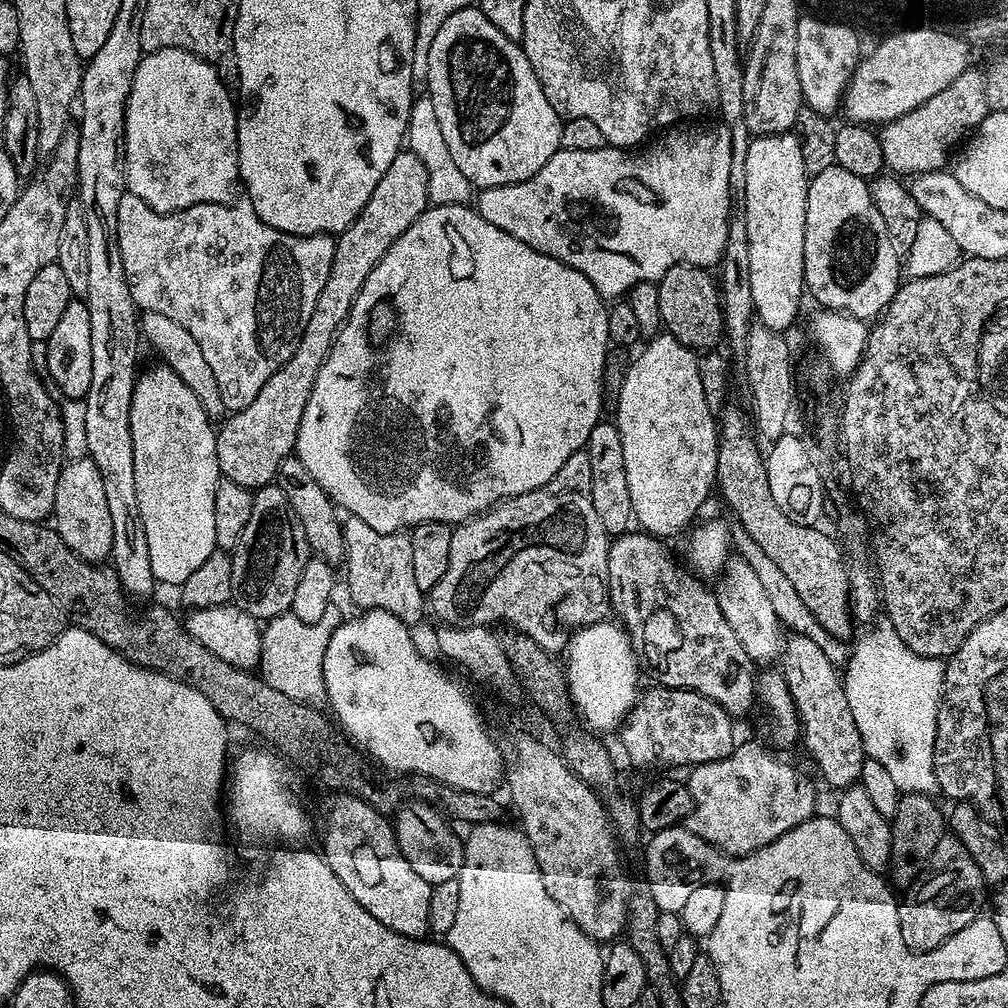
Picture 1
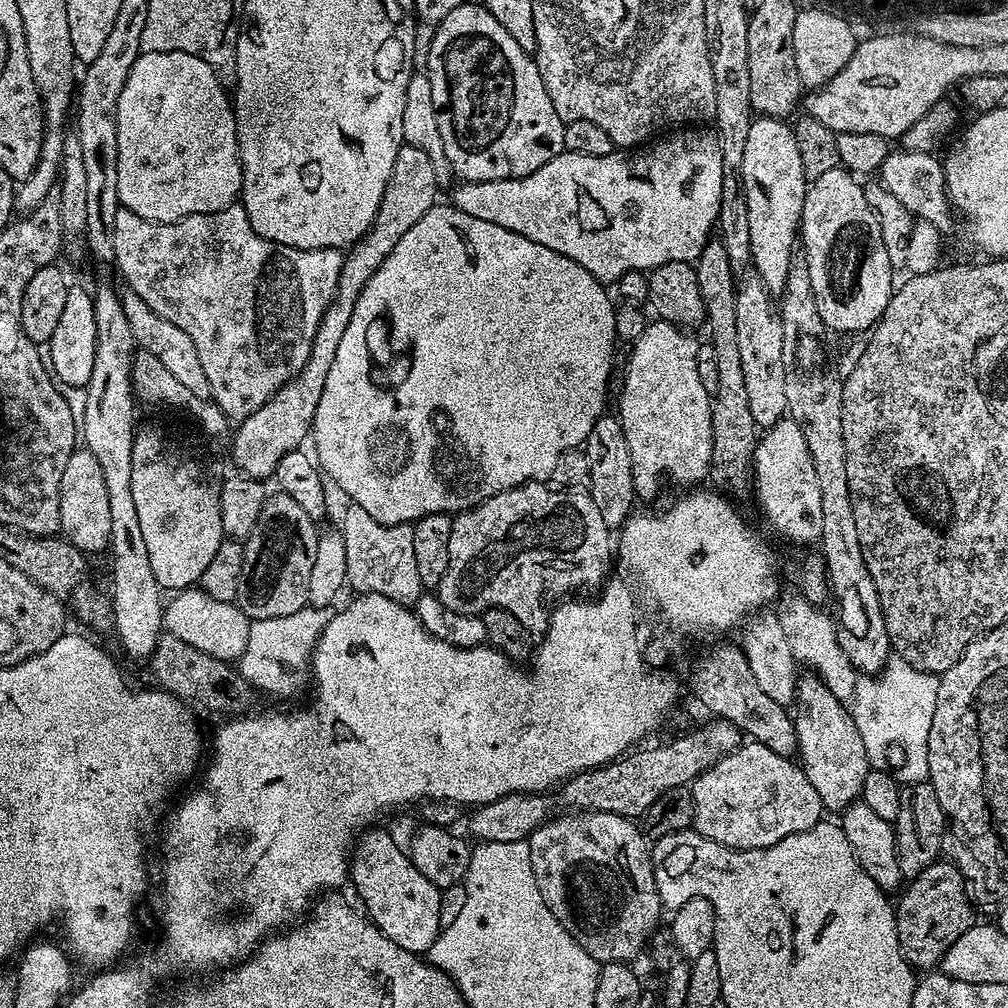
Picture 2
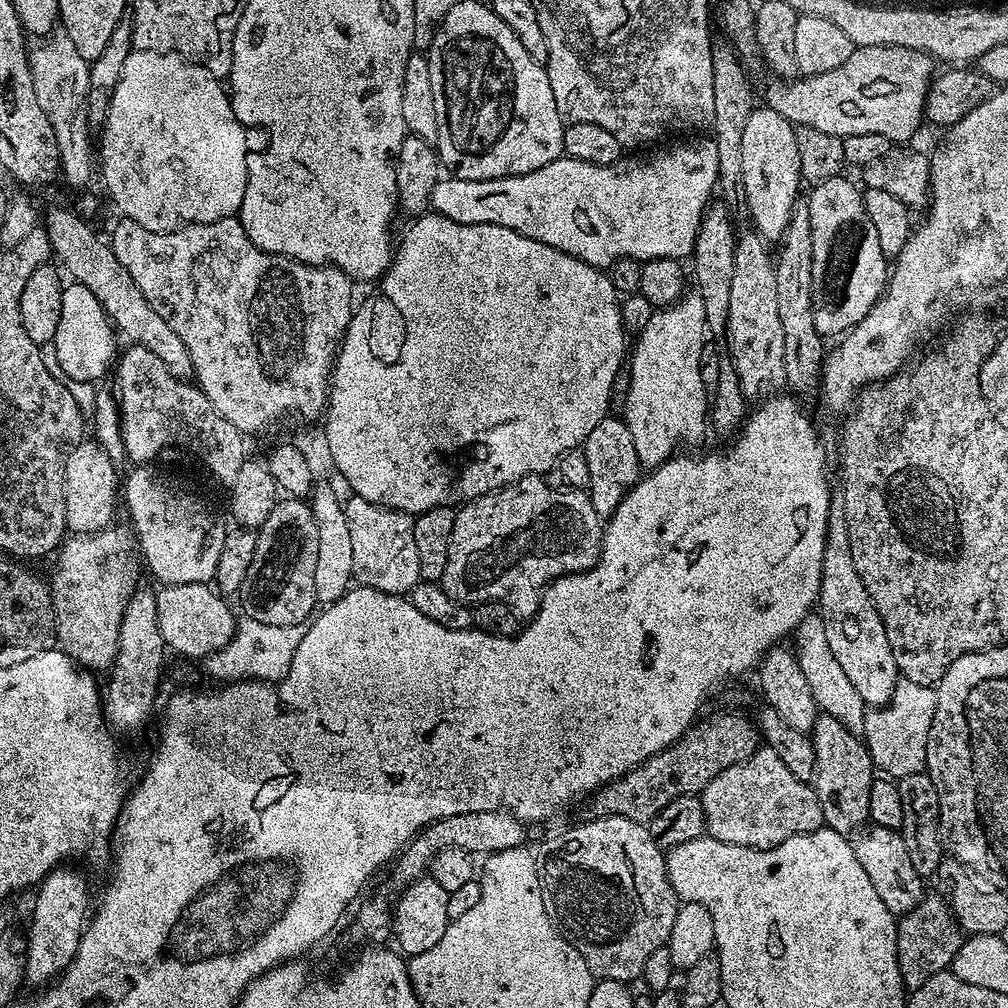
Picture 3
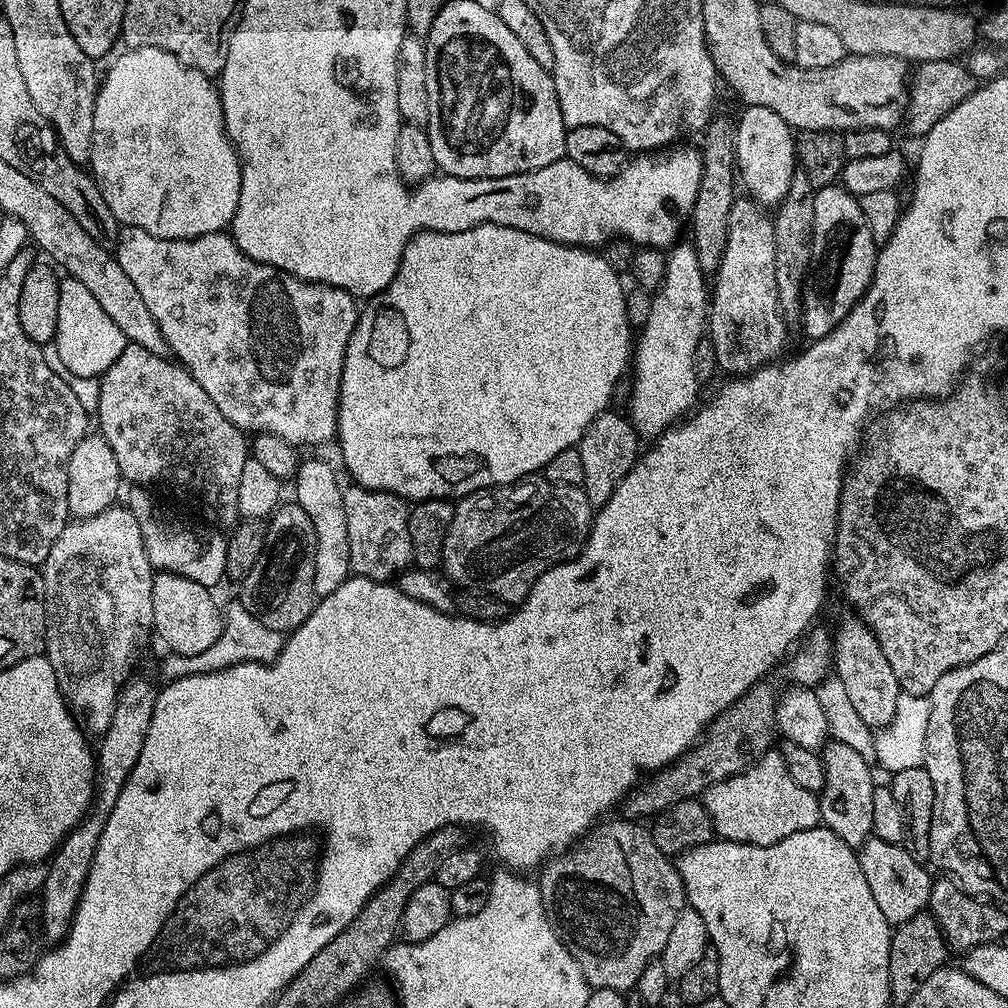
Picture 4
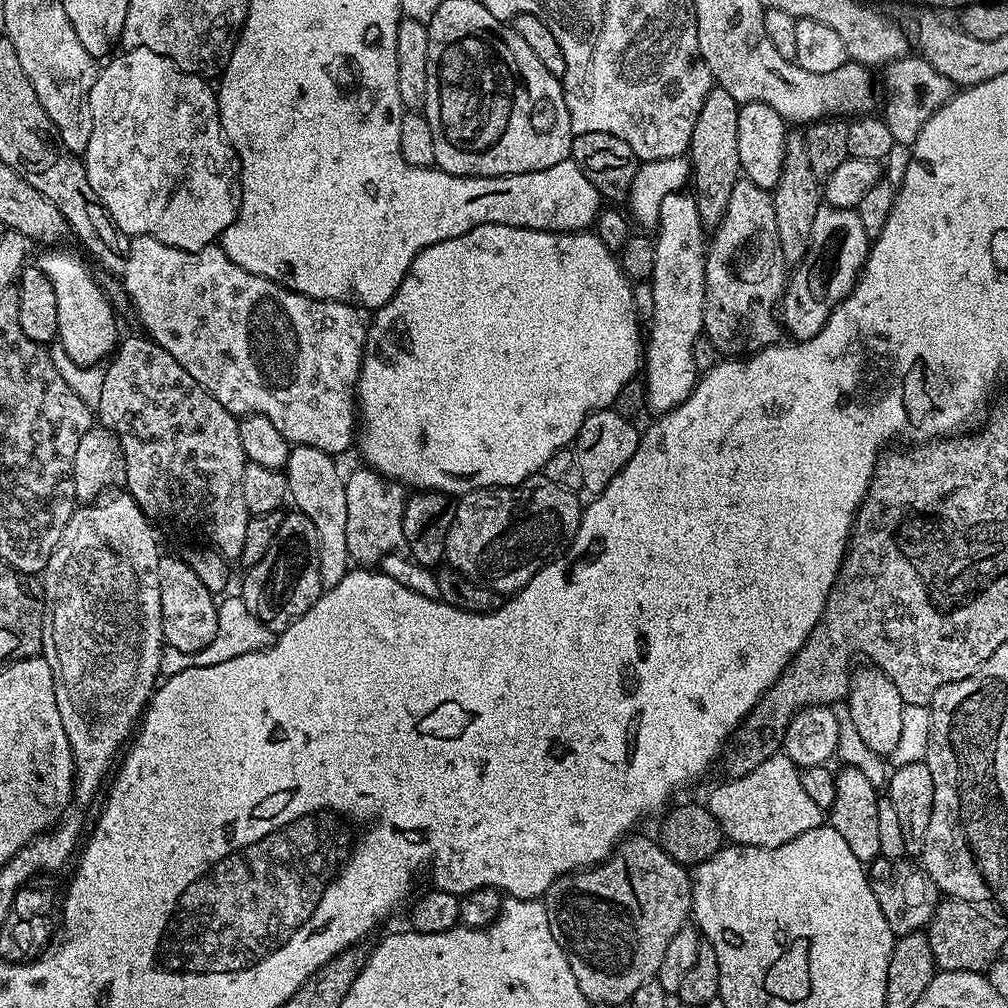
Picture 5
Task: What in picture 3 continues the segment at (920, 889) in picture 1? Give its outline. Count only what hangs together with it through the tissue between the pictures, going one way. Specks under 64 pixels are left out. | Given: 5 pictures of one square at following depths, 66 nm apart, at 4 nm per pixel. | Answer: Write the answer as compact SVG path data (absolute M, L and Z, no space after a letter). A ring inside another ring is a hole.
M925 895L909 912L899 917L896 925L896 949L898 950L898 970L902 974L905 989L911 990L930 982L934 974L949 971L952 959L958 954L962 943L960 927L952 917L952 910L943 895Z

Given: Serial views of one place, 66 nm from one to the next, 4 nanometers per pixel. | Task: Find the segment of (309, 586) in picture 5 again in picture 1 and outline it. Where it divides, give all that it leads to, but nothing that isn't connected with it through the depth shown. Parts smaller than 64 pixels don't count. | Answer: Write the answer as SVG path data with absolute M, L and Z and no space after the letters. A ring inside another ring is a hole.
M275 483L255 489L250 522L246 522L246 530L242 530L242 538L231 558L231 603L246 610L258 622L273 620L291 609L294 590L298 590L302 570L310 559L310 549L302 522L298 522L294 510L290 510L290 502L286 502L286 494Z

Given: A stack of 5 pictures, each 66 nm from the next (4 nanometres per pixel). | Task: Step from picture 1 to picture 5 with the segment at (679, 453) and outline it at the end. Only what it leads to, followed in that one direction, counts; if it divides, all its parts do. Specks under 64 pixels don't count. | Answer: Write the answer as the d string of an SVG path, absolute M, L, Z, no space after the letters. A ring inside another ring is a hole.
M681 190L678 192L671 192L666 194L666 198L662 198L662 206L660 207L660 223L654 232L654 239L656 241L656 249L654 250L654 270L650 277L650 283L654 290L654 314L650 321L650 327L646 332L646 359L642 364L642 376L644 372L644 384L648 387L648 404L653 408L653 413L663 414L676 408L688 395L691 394L692 389L695 388L698 379L698 373L694 366L694 342L700 337L704 330L704 299L706 298L706 258L708 257L706 251L706 229L700 220L698 214L698 206L695 198L687 191Z

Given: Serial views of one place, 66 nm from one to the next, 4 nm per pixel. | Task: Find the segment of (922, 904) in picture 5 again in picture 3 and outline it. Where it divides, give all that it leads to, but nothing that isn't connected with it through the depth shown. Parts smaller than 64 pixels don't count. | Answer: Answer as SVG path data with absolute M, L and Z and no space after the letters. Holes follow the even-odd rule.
M868 822L864 827L851 833L850 839L854 858L858 858L858 863L861 864L862 870L866 870L870 883L878 893L878 898L882 898L886 910L890 910L893 916L897 918L903 916L924 898L925 877L920 876L918 870L914 870L910 854L906 854L906 842L897 829Z

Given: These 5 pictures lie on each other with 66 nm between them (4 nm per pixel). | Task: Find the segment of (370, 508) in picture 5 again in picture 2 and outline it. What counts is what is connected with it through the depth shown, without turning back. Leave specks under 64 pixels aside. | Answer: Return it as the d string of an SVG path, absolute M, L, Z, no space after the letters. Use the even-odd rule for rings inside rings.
M349 503L347 507L344 517L338 524L338 531L342 534L346 546L347 587L353 588L353 593L356 594L380 594L382 598L390 598L398 604L415 605L416 599L422 595L422 589L418 578L418 565L414 559L412 524L383 524L370 518L370 514L366 514L366 510L362 510L362 506Z

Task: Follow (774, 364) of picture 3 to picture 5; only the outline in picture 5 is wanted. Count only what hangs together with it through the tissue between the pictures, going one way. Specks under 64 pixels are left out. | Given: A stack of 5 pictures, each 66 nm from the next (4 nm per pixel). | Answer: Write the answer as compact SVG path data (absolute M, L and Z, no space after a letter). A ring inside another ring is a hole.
M742 178L730 193L730 206L722 222L711 233L706 248L706 298L704 299L703 335L715 346L717 353L728 358L744 358L763 348L773 347L782 336L778 305L786 287L786 265L778 242L778 222L774 218L772 193Z

